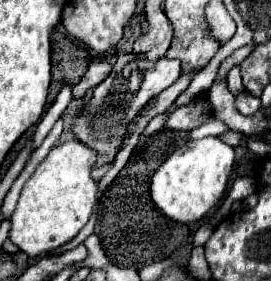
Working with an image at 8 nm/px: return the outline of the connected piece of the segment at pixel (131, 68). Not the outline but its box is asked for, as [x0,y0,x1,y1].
[70,55,180,167]

